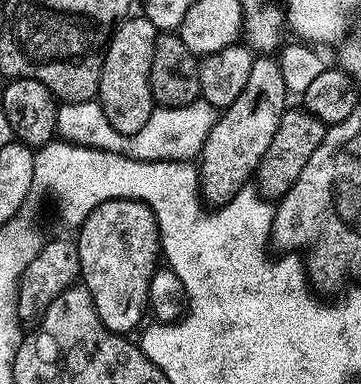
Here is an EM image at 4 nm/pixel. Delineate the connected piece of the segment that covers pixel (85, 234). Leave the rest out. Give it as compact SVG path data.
M107 200L84 219L75 241L80 263L79 279L82 281L82 287L90 290L90 298L94 302L94 310L98 310L98 318L102 318L104 325L112 332L135 333L141 327L140 319L143 318L144 312L146 316L150 282L153 274L158 271L156 259L159 261L162 256L156 215L140 200Z

